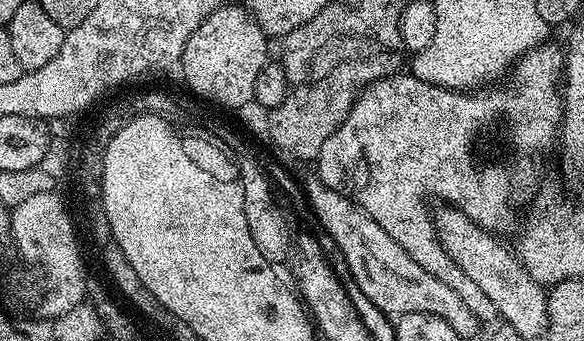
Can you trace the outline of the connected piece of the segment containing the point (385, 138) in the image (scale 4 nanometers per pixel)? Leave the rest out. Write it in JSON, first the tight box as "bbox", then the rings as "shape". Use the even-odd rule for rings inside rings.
{"bbox":[315,44,565,323],"shape":[[[539,44],[517,58],[508,70],[509,81],[501,79],[476,91],[444,89],[414,77],[409,71],[384,77],[374,85],[361,90],[347,119],[343,119],[343,123],[334,131],[331,139],[323,143],[315,159],[315,173],[323,184],[339,191],[345,197],[350,197],[360,209],[367,211],[367,215],[371,215],[371,219],[375,219],[375,223],[379,223],[379,227],[383,227],[383,231],[387,231],[387,235],[391,235],[391,239],[395,239],[419,266],[435,275],[440,282],[447,283],[448,287],[467,303],[467,307],[475,311],[482,323],[496,322],[497,309],[491,303],[491,299],[487,299],[487,295],[479,291],[479,286],[473,280],[467,279],[467,275],[463,275],[463,271],[441,246],[434,228],[434,218],[425,206],[430,181],[433,181],[433,161],[429,161],[429,153],[425,153],[421,145],[413,145],[413,137],[465,137],[465,153],[469,153],[469,149],[493,149],[493,153],[505,153],[506,162],[517,160],[521,165],[529,165],[529,157],[537,157],[533,149],[544,149],[549,153],[559,141],[565,71],[564,48],[560,44],[549,44]]]}

